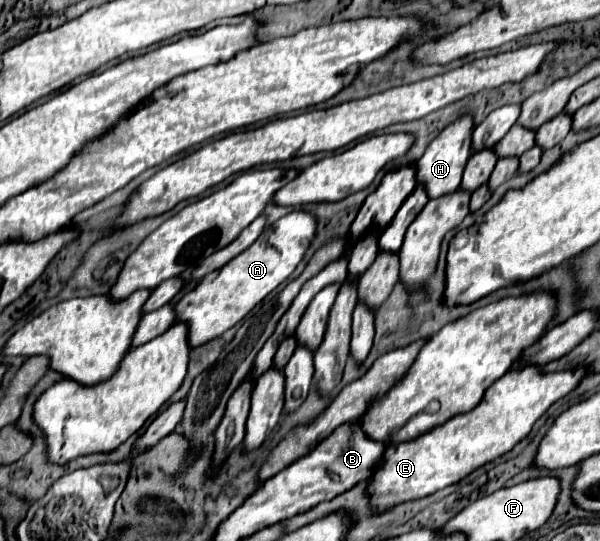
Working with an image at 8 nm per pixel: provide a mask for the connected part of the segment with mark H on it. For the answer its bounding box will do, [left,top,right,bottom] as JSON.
[418,116,472,198]

